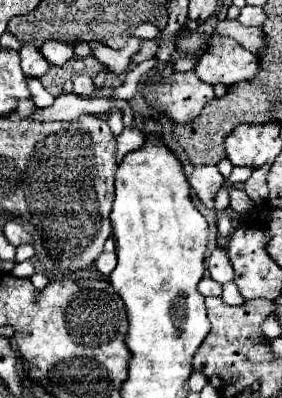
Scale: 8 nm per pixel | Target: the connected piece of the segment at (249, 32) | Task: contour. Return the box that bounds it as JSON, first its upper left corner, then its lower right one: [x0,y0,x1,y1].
[215,19,265,55]

